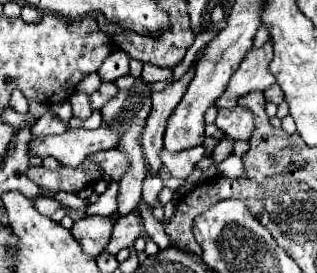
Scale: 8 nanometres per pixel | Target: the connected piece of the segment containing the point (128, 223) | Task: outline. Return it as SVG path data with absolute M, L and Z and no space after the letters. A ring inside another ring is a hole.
M133 209L129 215L125 215L117 221L117 225L113 227L111 241L105 247L105 251L115 255L117 251L121 251L125 247L133 247L137 237L141 237L141 213L139 213L139 209Z

